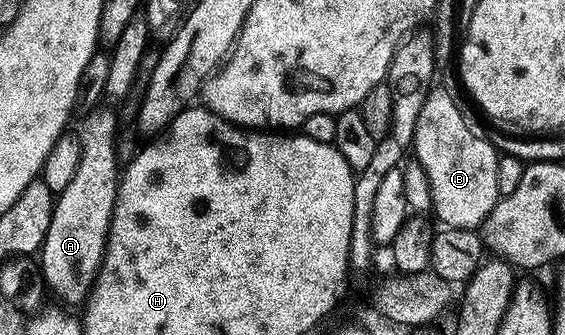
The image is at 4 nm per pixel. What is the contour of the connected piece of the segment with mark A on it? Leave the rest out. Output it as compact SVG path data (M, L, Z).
M95 107L80 124L78 135L82 146L82 158L70 186L56 196L54 214L50 218L50 230L46 230L44 244L38 253L38 276L43 287L60 304L80 304L87 301L96 276L104 261L108 245L108 231L120 189L122 165L116 157L116 118Z

